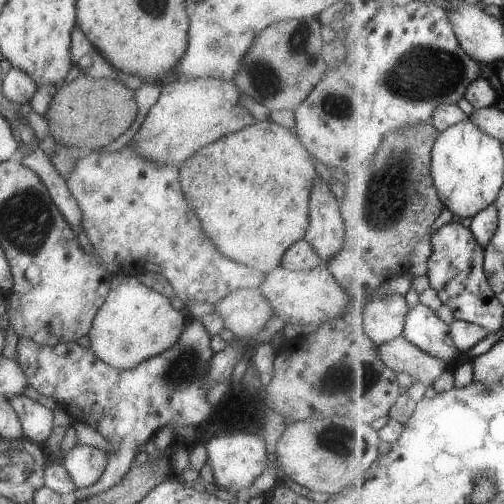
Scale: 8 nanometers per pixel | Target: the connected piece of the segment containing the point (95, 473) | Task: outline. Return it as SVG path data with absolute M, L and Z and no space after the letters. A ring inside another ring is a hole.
M75 445L62 458L62 463L77 489L93 484L106 465L106 452L91 445Z

